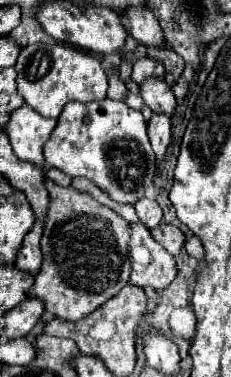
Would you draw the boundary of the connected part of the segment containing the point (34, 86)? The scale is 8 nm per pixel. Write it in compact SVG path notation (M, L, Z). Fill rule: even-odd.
M29 44L21 50L17 64L17 92L25 102L45 118L59 118L67 102L91 102L107 98L107 74L101 60L77 48L65 48L59 44Z

